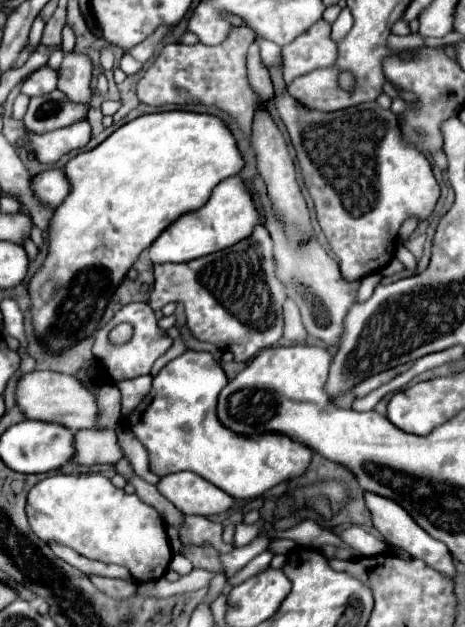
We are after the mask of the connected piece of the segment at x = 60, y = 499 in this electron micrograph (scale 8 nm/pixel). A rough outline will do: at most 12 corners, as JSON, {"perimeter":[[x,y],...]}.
{"perimeter":[[103,474],[29,490],[45,542],[159,580],[173,558],[159,512]]}

